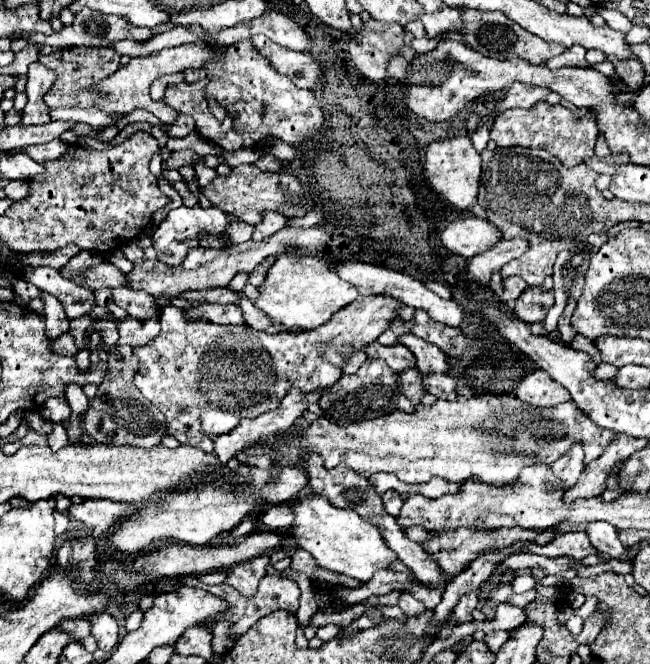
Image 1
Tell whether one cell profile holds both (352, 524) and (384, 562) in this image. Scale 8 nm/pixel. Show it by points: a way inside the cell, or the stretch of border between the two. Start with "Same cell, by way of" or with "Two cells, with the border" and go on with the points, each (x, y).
Same cell, by way of (366, 539)

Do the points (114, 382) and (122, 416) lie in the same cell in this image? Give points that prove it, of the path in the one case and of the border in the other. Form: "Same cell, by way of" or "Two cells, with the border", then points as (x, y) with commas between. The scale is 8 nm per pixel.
Same cell, by way of (123, 397)

